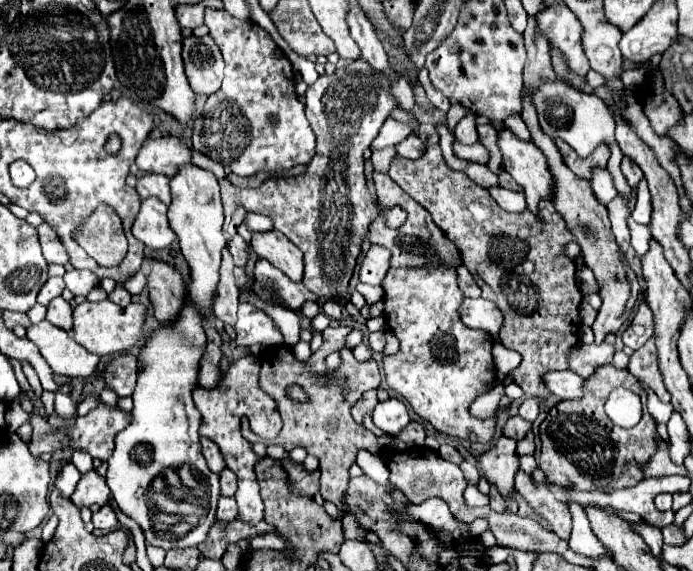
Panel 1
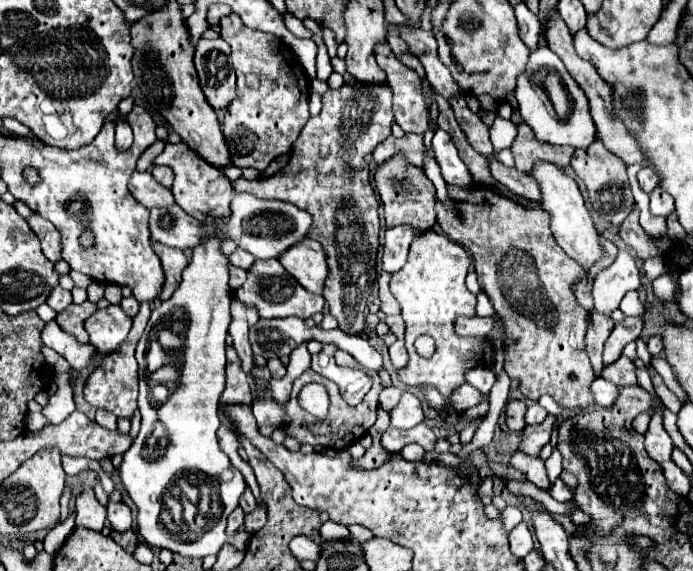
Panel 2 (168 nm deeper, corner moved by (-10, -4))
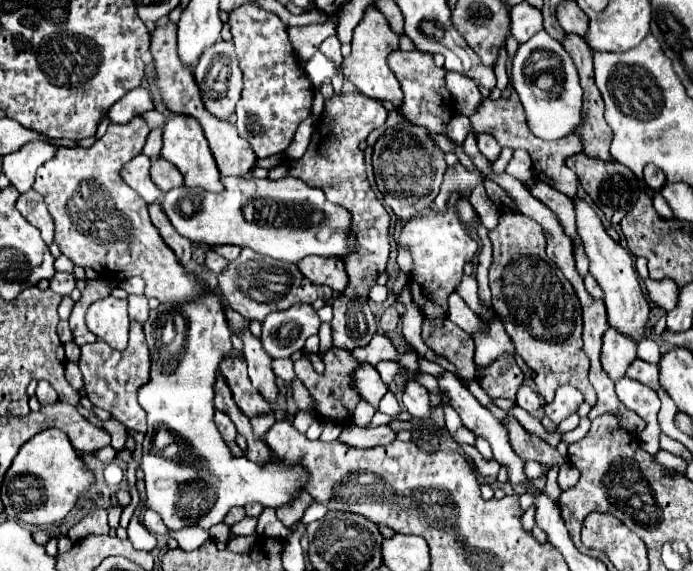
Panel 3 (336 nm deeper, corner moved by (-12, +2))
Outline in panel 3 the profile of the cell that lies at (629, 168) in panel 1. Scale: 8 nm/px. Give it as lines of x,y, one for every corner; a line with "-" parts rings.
648,164
648,166
644,168
644,180
646,180
646,184
648,184
652,190
656,190
656,192
666,184
664,172
660,172
660,168
656,168
656,166
652,166
652,164

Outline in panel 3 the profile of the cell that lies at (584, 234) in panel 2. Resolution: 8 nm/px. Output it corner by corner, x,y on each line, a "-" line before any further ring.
574,196
572,202
574,202
574,212
576,212
576,230
578,230
578,236
582,240
584,252
590,260
590,274
598,280
600,288
604,290
604,304
606,304
606,310
608,310
608,324
612,328
620,330
620,332
630,334
638,342
638,340
644,338
644,332
646,332
644,326
646,326
650,308
648,308
646,296
640,290
634,260
630,258
626,248
616,244
606,234
598,214
582,198

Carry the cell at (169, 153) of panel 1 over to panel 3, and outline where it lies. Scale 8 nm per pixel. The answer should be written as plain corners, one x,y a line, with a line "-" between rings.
162,156
152,160
150,176
152,176
152,182
154,182
162,192
168,192
168,190
172,190
172,188
176,188
176,186
182,186
182,182
184,182
184,178
180,176
180,172
176,172
176,166
170,164
168,160
164,160

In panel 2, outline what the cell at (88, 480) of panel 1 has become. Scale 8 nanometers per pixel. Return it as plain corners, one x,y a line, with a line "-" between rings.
92,490
82,492
76,498
76,528
90,528
100,532
106,522
106,508
96,500

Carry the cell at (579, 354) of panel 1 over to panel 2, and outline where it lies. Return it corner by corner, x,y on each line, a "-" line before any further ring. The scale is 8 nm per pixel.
620,356
612,366
606,366
602,370
602,378
614,382
616,386
630,386
630,384
638,384
636,378
636,366
632,360
628,360
626,356

